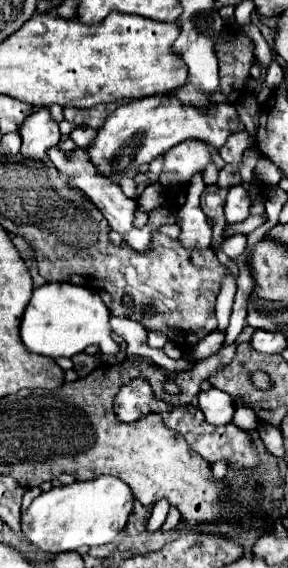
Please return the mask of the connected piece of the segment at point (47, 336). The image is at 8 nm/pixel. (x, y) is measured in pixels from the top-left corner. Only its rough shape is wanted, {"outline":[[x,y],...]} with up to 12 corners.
{"outline":[[34,290],[20,336],[30,352],[72,358],[120,352],[96,290]]}

